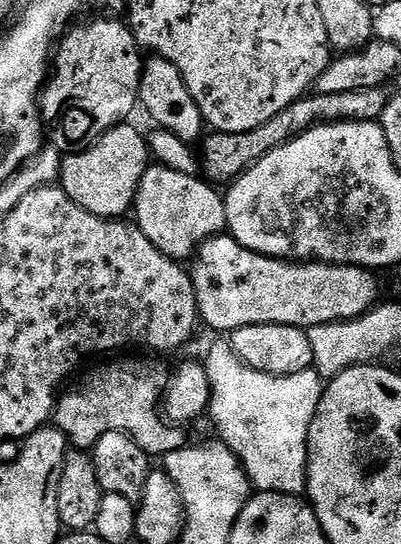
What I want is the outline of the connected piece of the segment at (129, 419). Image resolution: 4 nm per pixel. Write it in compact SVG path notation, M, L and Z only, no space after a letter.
M127 358L124 362L111 362L115 360L107 360L104 366L99 366L96 370L91 370L87 375L84 376L83 379L80 380L79 383L76 384L75 387L72 388L71 391L64 393L62 397L58 399L55 412L53 415L53 422L58 429L62 430L65 437L67 437L68 443L72 447L75 448L93 448L97 444L97 440L101 436L105 436L105 432L121 432L122 434L130 434L139 447L142 448L148 454L148 456L156 456L155 454L160 454L160 456L166 456L168 454L172 454L173 452L177 452L178 450L182 450L184 446L188 445L189 438L186 438L185 435L182 434L180 427L178 425L172 424L167 421L166 417L161 413L161 403L163 401L163 395L167 392L167 384L169 381L169 366L167 370L166 361L163 360L155 360L159 362L150 362L147 358Z

